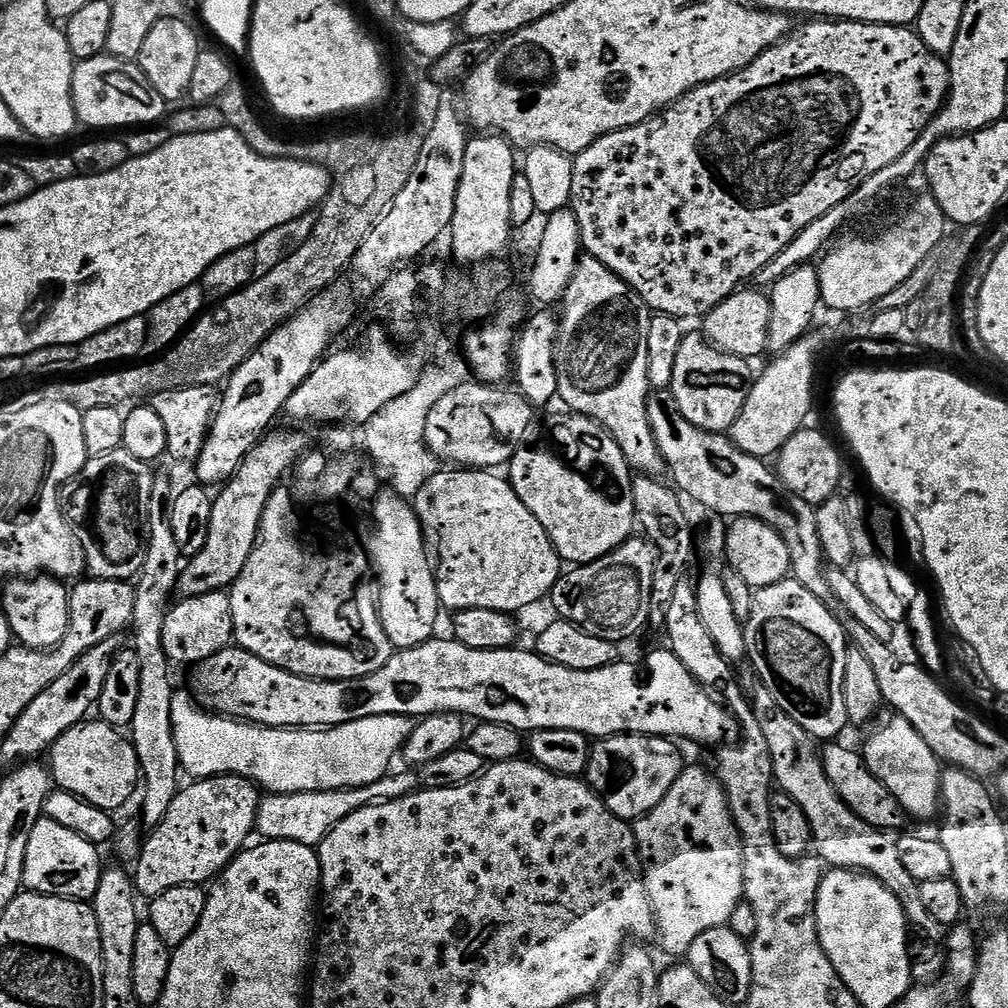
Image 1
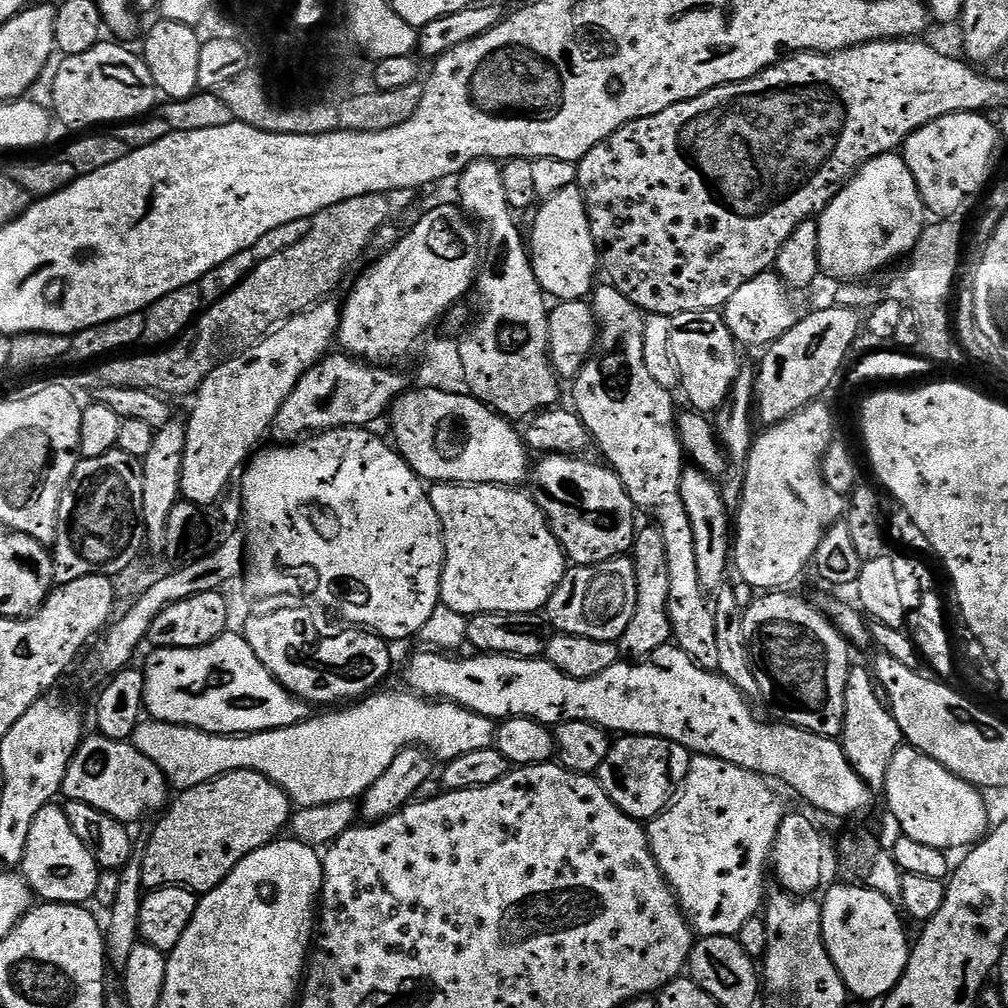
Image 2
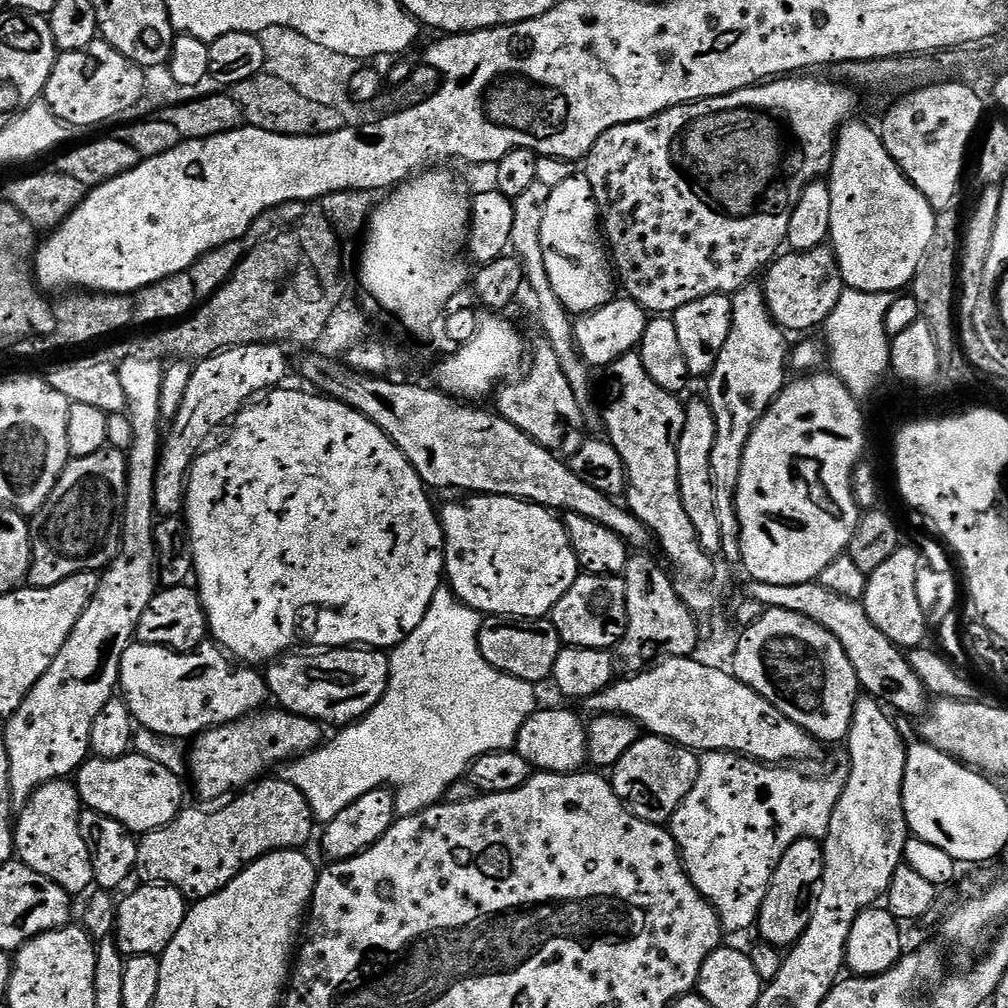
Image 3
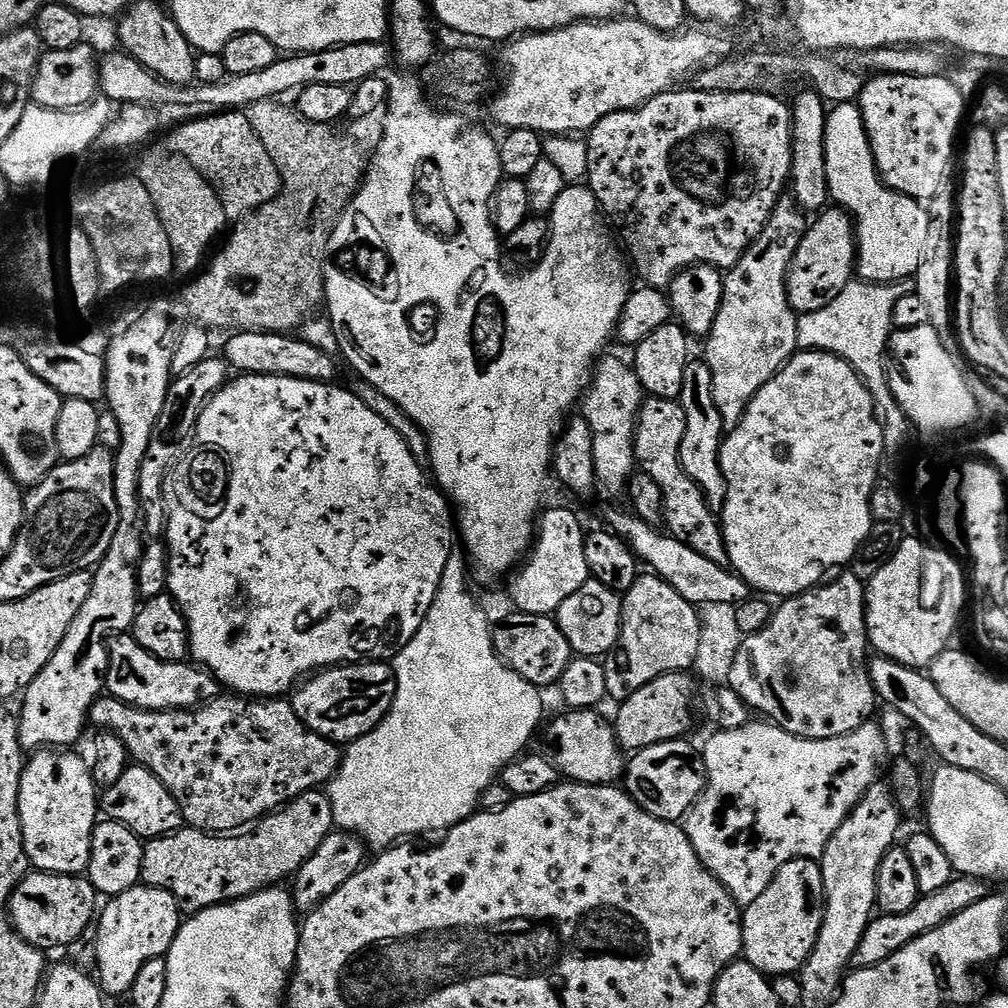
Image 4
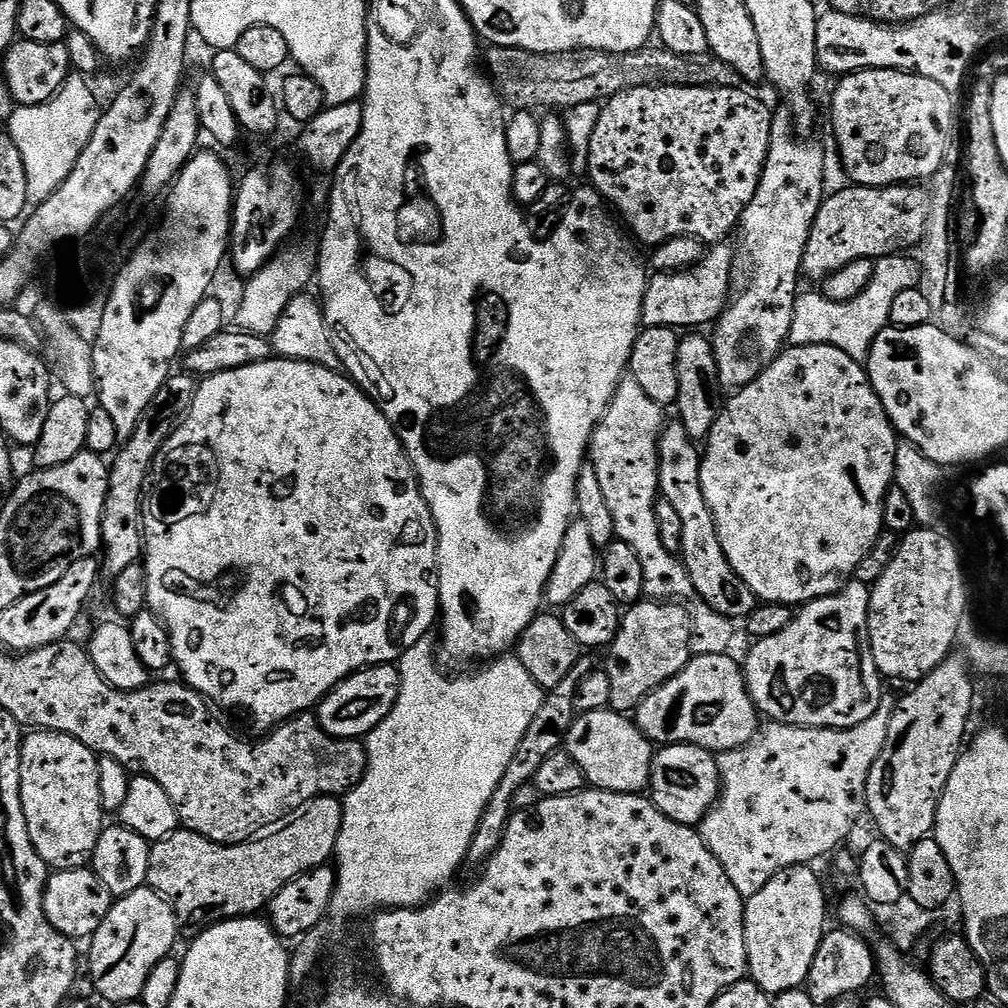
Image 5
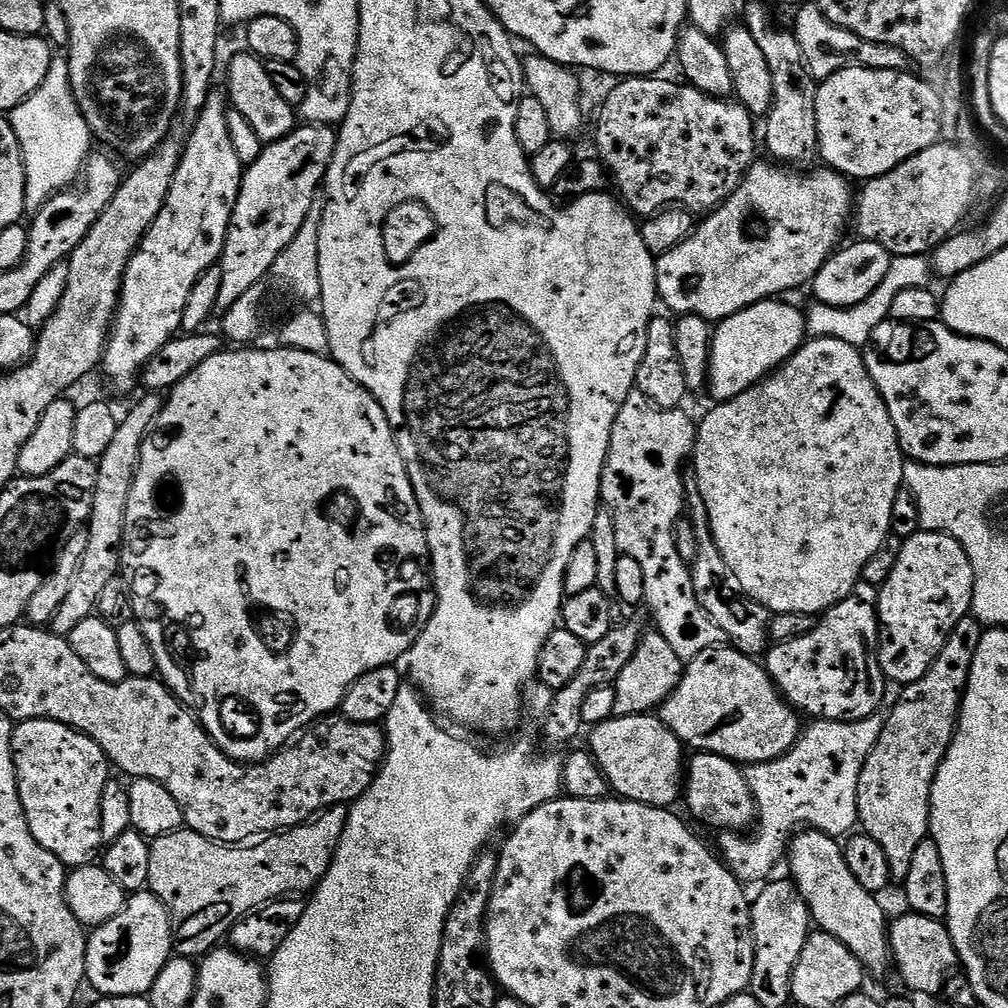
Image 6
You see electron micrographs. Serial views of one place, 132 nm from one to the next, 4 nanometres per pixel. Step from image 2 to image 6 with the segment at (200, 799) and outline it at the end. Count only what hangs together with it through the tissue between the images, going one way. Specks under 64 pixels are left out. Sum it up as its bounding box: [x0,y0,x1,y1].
[148,804,348,958]

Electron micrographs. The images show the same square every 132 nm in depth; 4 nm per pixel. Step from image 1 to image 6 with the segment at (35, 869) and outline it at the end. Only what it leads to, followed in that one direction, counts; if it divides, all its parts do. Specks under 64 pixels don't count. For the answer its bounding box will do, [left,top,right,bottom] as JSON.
[12,720,110,869]

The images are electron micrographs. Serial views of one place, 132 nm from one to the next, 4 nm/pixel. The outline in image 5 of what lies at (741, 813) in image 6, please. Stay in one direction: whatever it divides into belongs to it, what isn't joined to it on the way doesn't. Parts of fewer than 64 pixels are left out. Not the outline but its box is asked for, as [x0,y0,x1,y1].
[650,744,720,825]

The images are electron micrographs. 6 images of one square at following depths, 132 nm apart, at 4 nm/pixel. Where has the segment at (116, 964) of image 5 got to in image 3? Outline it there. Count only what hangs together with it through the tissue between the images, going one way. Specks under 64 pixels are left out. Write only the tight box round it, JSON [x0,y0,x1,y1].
[114,884,189,957]

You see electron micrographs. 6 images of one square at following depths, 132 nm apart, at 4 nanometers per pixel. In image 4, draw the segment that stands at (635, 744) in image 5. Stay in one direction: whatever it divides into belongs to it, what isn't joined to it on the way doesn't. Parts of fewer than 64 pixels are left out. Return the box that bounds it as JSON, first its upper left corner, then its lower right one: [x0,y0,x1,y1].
[542,710,626,785]

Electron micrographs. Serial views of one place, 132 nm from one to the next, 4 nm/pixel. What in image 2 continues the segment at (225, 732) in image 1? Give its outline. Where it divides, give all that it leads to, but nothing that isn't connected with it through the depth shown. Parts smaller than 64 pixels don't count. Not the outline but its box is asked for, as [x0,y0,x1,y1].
[131,690,497,808]

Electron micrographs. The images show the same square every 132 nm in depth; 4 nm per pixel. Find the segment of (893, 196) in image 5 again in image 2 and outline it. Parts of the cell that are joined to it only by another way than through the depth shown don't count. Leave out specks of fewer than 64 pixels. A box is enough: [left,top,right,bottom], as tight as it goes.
[722,270,798,349]

